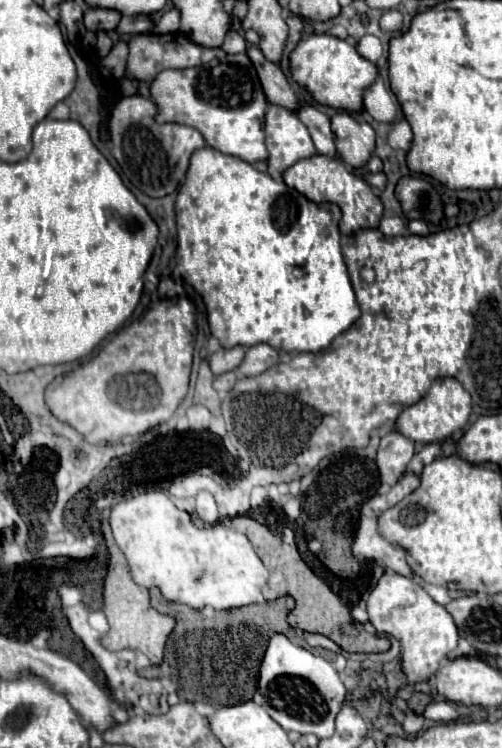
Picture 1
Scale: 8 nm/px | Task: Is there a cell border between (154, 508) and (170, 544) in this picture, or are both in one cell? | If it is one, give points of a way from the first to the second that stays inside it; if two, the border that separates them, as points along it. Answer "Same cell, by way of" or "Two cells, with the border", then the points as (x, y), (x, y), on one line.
Same cell, by way of (159, 526)

